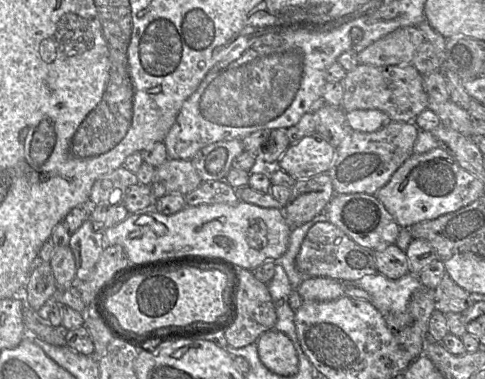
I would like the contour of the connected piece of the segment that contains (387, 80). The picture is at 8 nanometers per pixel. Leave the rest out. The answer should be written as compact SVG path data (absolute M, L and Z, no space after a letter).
M359 63L353 70L347 71L343 79L344 95L342 109L345 112L359 109L375 109L386 113L391 120L413 122L425 109L428 109L429 97L424 89L423 76L412 65L373 66Z

